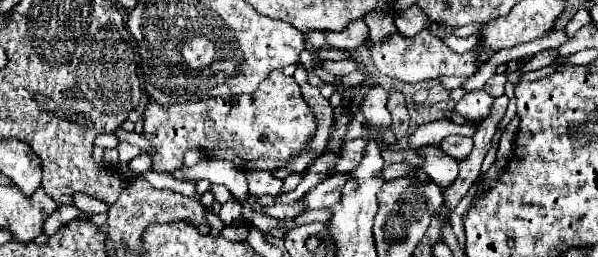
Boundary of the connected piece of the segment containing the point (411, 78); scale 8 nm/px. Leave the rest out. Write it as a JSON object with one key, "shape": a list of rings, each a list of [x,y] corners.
{"shape":[[[422,30],[412,38],[406,38],[394,32],[382,42],[374,42],[372,38],[366,38],[366,46],[378,70],[402,82],[422,82],[422,80],[432,80],[438,76],[472,76],[480,66],[476,62],[476,50],[468,54],[456,54],[440,38],[432,36],[428,30]]]}

